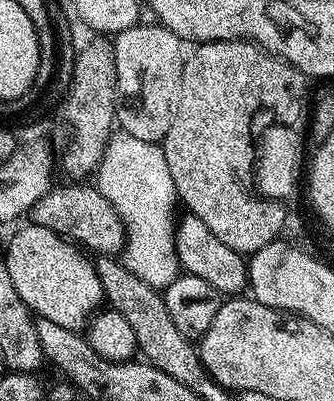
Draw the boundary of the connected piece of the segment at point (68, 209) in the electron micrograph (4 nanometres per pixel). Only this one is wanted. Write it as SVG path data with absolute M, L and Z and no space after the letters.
M92 184L51 187L28 211L28 220L33 226L48 228L85 249L98 251L98 254L114 254L125 245L125 230L114 206Z

